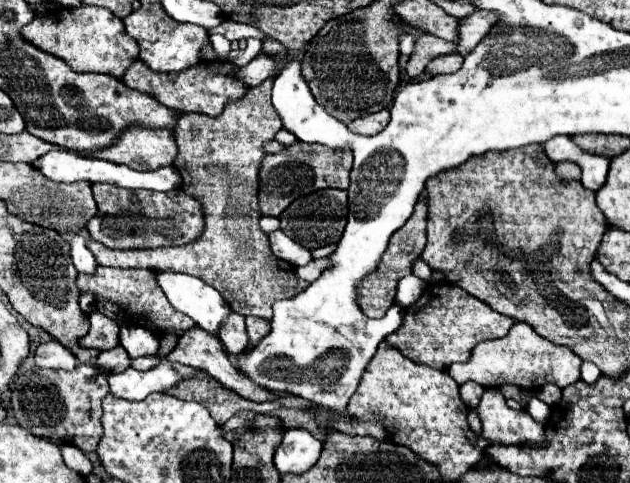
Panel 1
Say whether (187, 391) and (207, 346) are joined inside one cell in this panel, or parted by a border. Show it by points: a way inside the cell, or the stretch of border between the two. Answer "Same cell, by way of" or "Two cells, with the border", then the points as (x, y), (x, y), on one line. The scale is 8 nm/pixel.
Two cells, with the border (197, 370), (204, 370), (214, 379), (220, 381), (222, 385), (238, 393), (240, 397), (255, 402)

